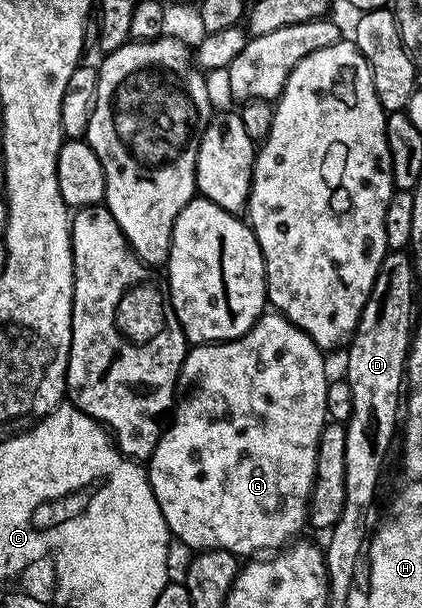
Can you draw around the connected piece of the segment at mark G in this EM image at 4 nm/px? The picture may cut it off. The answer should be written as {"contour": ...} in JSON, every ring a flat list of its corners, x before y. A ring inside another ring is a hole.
{"contour":[[277,313,259,315,256,322,248,329,248,333,244,333,238,339,228,339,224,343,203,343,191,346,187,350,178,381,179,384,187,383,191,387,190,396,183,403,181,400,177,404,168,426,163,430,160,441,148,460,152,493,160,505,160,513,164,513,164,521,168,525,171,536,177,542,179,539,184,546,191,547,189,550,194,553,208,549,226,549,228,553,239,557,245,557,245,555,254,557,259,553,270,553,275,549,281,549,295,537,301,536,298,534,301,533,302,527,307,526,306,510,310,504,310,494,314,484,320,433,328,422,326,413,328,374,326,375,326,363,322,358,324,358,324,352,316,345,316,341,312,341,312,337,304,333,304,329,300,329,295,323]]}

